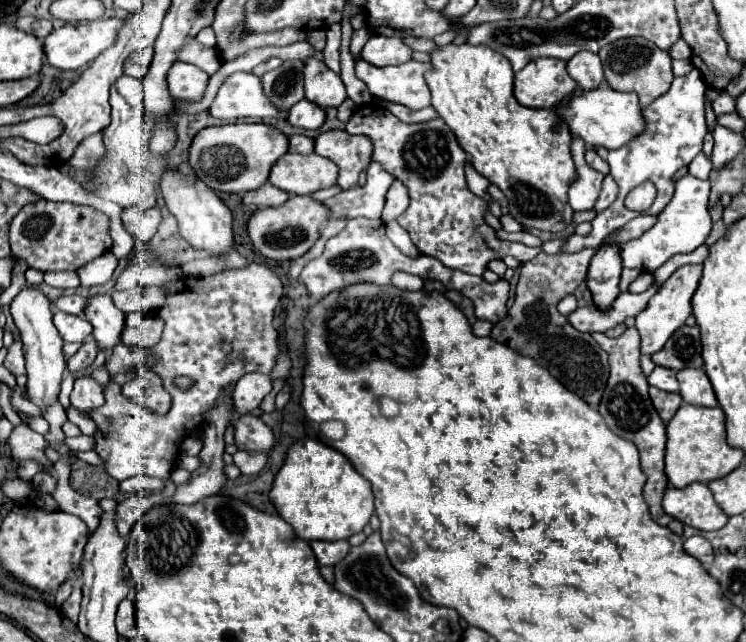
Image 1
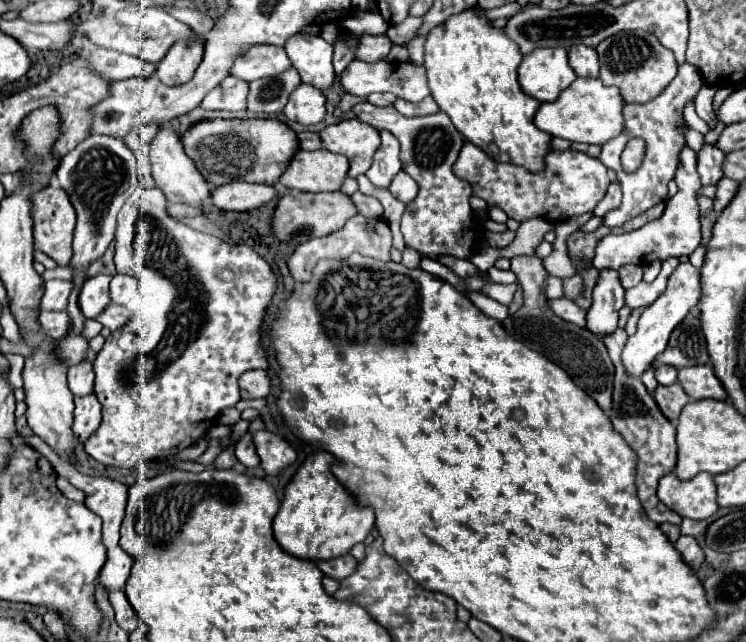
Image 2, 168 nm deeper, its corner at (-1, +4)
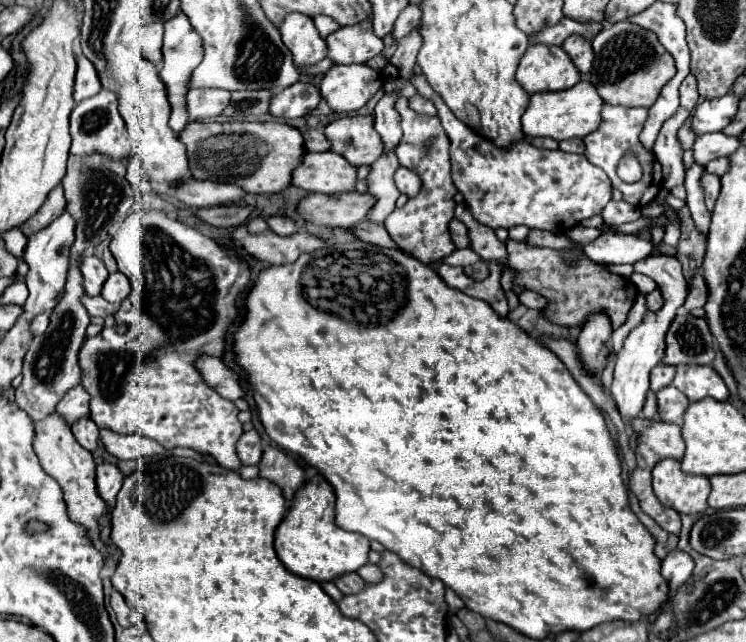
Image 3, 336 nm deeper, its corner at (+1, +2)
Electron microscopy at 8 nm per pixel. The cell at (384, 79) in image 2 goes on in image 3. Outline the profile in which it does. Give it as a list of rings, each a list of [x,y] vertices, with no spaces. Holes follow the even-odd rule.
[[[334,65],[322,79],[320,93],[336,113],[364,107],[384,85],[384,77],[368,65]]]

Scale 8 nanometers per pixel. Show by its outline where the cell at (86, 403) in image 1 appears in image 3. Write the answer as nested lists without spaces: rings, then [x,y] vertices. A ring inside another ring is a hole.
[[[82,417],[72,425],[72,433],[76,437],[76,441],[88,449],[94,451],[98,445],[98,427],[94,425],[94,421],[90,417]]]

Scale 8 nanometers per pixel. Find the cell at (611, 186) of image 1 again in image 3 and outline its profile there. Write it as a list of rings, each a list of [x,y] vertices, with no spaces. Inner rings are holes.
[[[610,201],[604,207],[602,217],[604,217],[604,223],[608,223],[608,225],[622,225],[622,223],[640,219],[640,211],[632,205],[628,205],[626,201]]]

